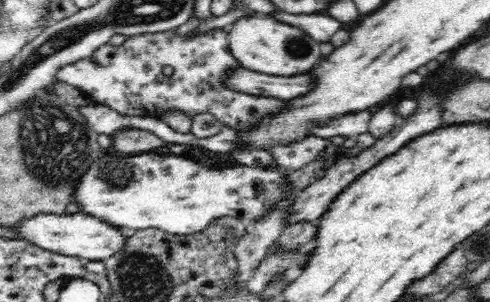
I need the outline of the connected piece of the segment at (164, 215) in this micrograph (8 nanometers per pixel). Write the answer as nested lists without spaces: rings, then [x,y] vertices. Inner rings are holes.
[[[157,151],[146,152],[144,155],[125,155],[122,153],[108,152],[104,153],[104,155],[100,156],[96,161],[94,161],[94,165],[90,165],[90,169],[86,171],[86,175],[80,179],[80,183],[76,185],[76,193],[74,193],[74,202],[78,206],[78,212],[82,212],[82,214],[94,216],[102,222],[106,222],[110,224],[110,226],[115,228],[128,227],[128,229],[148,229],[154,228],[165,231],[166,233],[176,234],[176,235],[188,235],[190,233],[196,233],[202,231],[202,229],[206,229],[208,225],[212,223],[212,220],[218,219],[219,217],[237,217],[238,220],[251,220],[256,221],[258,217],[262,217],[262,215],[266,215],[268,211],[270,211],[270,207],[276,203],[276,201],[280,201],[280,197],[282,197],[282,192],[280,192],[280,187],[284,185],[284,177],[286,170],[279,168],[278,166],[270,166],[267,168],[264,167],[256,167],[252,169],[252,167],[230,167],[230,169],[220,169],[218,168],[206,168],[202,167],[202,165],[198,165],[198,163],[194,163],[194,161],[190,161],[190,159],[184,159],[180,155],[180,157],[175,156],[174,154],[170,154],[170,156],[163,156],[162,154],[156,155]]]

